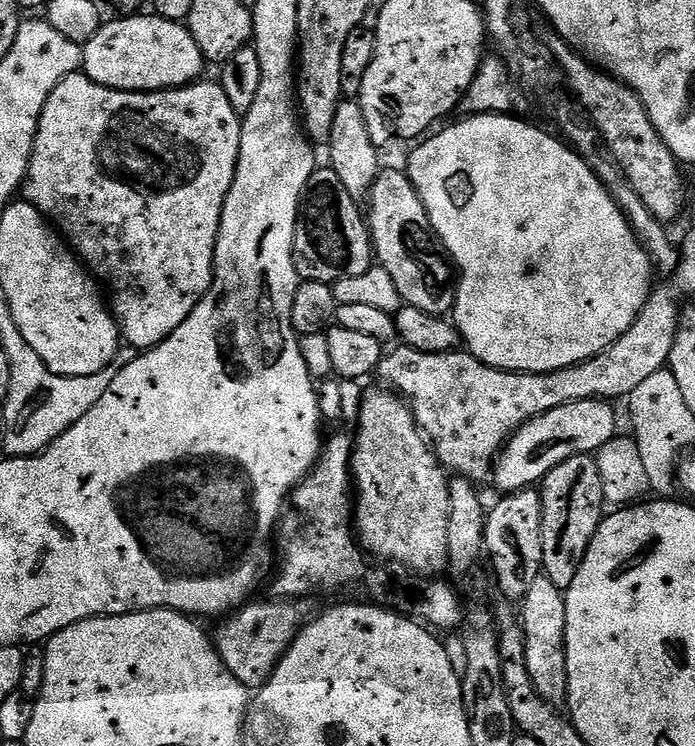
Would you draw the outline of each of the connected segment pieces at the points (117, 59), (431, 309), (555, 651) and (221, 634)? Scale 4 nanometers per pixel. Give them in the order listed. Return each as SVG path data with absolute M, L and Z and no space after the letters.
M139 14L125 15L125 20L112 20L101 24L100 29L92 38L83 45L82 48L82 71L84 75L89 76L95 84L101 84L107 88L113 88L119 92L164 92L167 88L185 88L188 84L197 83L201 79L200 76L206 67L206 61L202 50L198 50L198 42L194 42L194 38L189 34L187 27L179 20L167 20L155 14L147 14L148 16L138 16Z
M396 168L381 171L368 194L366 223L372 234L375 259L394 278L401 301L407 307L426 310L426 314L447 317L456 306L454 264L432 229L426 206L407 171L399 172Z
M541 574L534 578L530 590L519 601L518 627L524 633L524 665L530 674L534 690L547 704L560 706L568 698L568 671L566 670L566 602L564 592L550 578Z
M276 598L273 604L256 604L249 602L243 608L231 613L223 621L224 624L214 632L214 647L216 655L249 690L259 690L263 684L274 674L280 659L286 654L286 650L294 642L294 638L306 623L303 603L292 598Z

